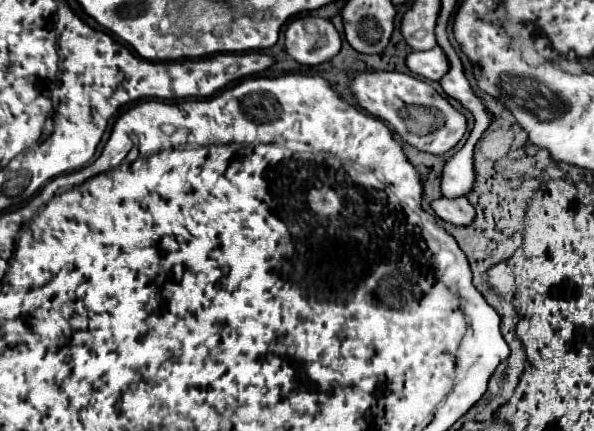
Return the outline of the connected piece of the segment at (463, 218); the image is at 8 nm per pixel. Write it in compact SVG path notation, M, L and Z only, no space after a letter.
M436 198L430 202L432 210L436 212L436 216L440 216L442 220L456 224L456 226L466 226L474 220L474 208L466 198Z

